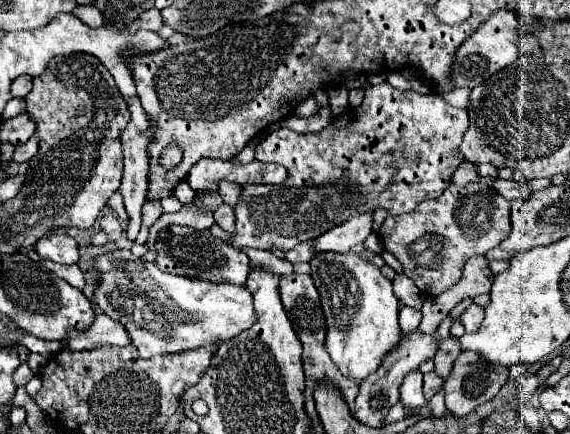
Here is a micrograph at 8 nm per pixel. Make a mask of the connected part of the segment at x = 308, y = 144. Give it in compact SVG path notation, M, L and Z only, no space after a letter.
M380 83L380 85L368 85L366 87L366 95L364 101L358 109L350 109L344 113L344 117L336 117L328 127L324 127L318 133L312 133L312 139L308 135L300 135L294 133L292 129L280 127L272 133L268 133L268 137L264 141L260 141L255 148L255 159L262 162L280 163L288 169L288 179L282 185L242 185L242 193L238 203L234 205L234 215L236 215L236 229L232 233L232 245L242 249L242 247L250 247L250 249L280 249L280 251L290 251L292 247L296 247L298 243L306 241L306 239L316 239L318 235L326 233L328 229L332 229L334 225L342 223L346 217L356 215L360 211L374 211L378 207L384 207L388 213L392 215L402 215L402 213L410 213L414 211L414 207L426 199L436 199L438 195L442 195L442 191L450 185L450 177L456 171L456 167L464 161L464 157L460 155L458 147L462 143L462 137L468 129L468 111L460 109L460 107L452 107L450 103L446 103L438 93L416 93L416 91L400 91L396 87L392 87L390 83Z

